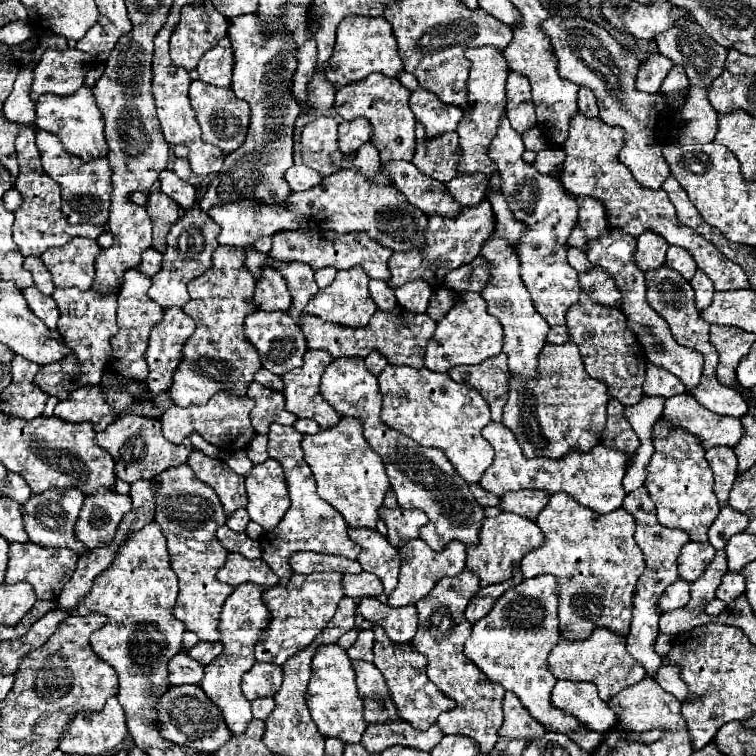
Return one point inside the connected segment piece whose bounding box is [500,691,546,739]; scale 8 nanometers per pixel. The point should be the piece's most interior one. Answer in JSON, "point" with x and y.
{"point":[517,724]}

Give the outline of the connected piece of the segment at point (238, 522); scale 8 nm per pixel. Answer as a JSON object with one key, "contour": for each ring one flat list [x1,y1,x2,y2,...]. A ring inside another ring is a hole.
{"contour":[[238,509,238,511,234,511,234,513,228,517,226,525,228,525,230,529,246,531,246,525,248,525,248,521,250,521,250,517,248,517,248,511,246,511,246,509]]}

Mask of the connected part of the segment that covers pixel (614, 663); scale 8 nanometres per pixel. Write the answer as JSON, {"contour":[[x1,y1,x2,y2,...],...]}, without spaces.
{"contour":[[596,627,592,635,582,641,572,641,564,633,560,633,560,641,550,653,550,669,554,671,556,679,592,681,598,687,600,697,604,701,620,693,624,687,634,685,646,677,642,665,636,659,632,659,632,655,626,651,624,635,618,635,606,627]]}

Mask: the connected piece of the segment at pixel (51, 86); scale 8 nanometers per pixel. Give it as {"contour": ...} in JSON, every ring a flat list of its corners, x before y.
{"contour":[[80,49,66,51,46,51,34,69,32,99,36,101,42,93,54,95,72,95,76,93,86,79,86,73,94,67,94,59]]}

